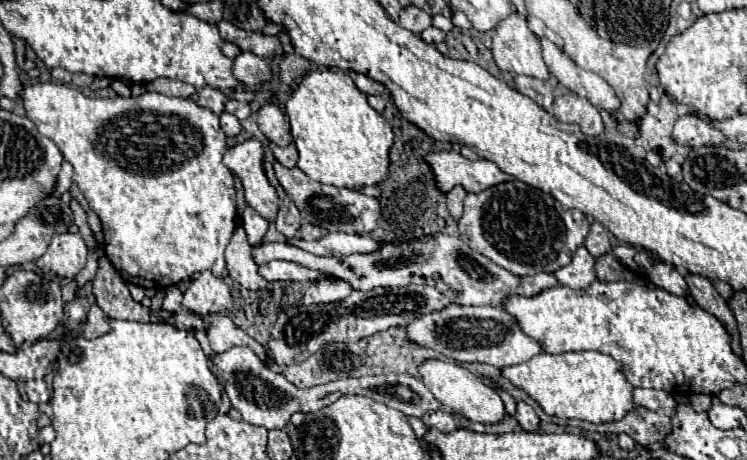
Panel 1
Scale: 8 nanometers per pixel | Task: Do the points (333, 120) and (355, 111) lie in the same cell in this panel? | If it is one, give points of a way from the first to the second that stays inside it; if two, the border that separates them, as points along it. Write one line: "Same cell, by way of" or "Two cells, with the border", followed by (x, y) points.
Same cell, by way of (339, 123)

